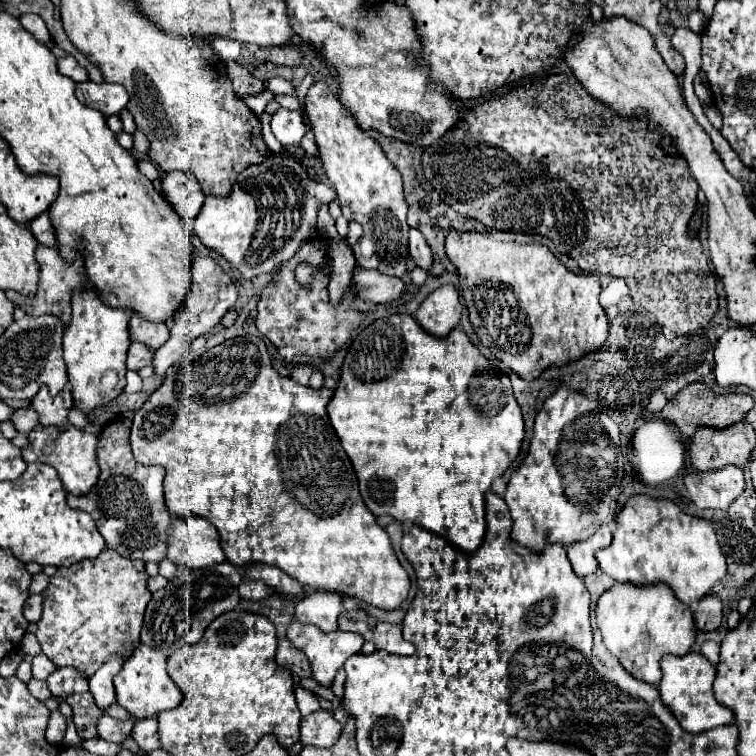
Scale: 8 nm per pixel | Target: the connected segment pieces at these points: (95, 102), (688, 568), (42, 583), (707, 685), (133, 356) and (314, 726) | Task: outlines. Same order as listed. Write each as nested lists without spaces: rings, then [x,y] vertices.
[[[83,81],[83,83],[77,83],[75,95],[83,105],[97,109],[103,115],[119,113],[121,109],[125,109],[129,101],[129,93],[123,89],[123,85],[117,85],[117,83],[97,85],[91,81]]]
[[[643,495],[631,497],[625,503],[621,513],[617,515],[617,531],[613,535],[613,543],[609,545],[609,549],[597,553],[597,561],[601,571],[619,583],[633,583],[633,585],[665,583],[673,589],[675,597],[685,605],[691,605],[709,595],[713,585],[727,575],[725,555],[721,551],[721,545],[717,543],[715,529],[709,521],[683,513],[675,503],[667,499],[649,499]]]
[[[37,573],[33,579],[31,579],[31,587],[29,587],[29,593],[43,593],[45,587],[49,583],[49,577],[45,573]]]
[[[687,653],[683,657],[663,657],[661,661],[661,681],[657,685],[661,703],[671,709],[677,723],[687,733],[703,733],[721,725],[733,723],[733,713],[729,709],[721,709],[713,697],[713,681],[715,681],[715,667],[701,655],[701,653]]]
[[[131,343],[129,353],[127,353],[127,369],[129,371],[139,371],[139,369],[151,365],[151,361],[153,361],[153,353],[151,353],[151,349],[147,349],[147,345]]]
[[[315,711],[301,721],[301,745],[331,747],[341,735],[341,725],[329,711]]]

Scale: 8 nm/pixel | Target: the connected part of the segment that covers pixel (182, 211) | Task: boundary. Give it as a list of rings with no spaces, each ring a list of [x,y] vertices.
[[[171,171],[161,181],[161,195],[165,201],[179,213],[183,221],[195,221],[205,195],[201,193],[201,185],[193,181],[187,173]]]

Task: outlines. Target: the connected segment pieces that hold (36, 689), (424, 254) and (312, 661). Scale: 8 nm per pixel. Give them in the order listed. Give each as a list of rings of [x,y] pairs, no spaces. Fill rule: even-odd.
[[[31,679],[31,681],[27,683],[27,689],[29,689],[29,693],[31,693],[33,697],[37,697],[39,701],[47,701],[47,699],[51,697],[51,693],[49,693],[49,689],[47,689],[47,683],[45,683],[45,681]]]
[[[411,229],[411,231],[409,231],[409,255],[413,257],[413,261],[415,261],[421,269],[425,269],[425,271],[431,269],[431,263],[433,263],[431,247],[427,245],[425,237],[421,235],[421,231],[417,231],[417,229]]]
[[[297,621],[287,627],[287,639],[307,655],[311,677],[323,687],[331,687],[335,673],[363,647],[363,637],[355,633],[321,633],[317,627]]]

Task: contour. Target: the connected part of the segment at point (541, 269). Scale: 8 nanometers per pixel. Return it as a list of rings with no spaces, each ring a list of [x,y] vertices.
[[[449,231],[447,233],[447,239],[445,239],[445,249],[447,249],[447,257],[451,259],[451,263],[457,267],[457,275],[459,275],[459,289],[461,289],[461,295],[465,299],[465,305],[469,309],[469,321],[481,341],[483,347],[491,349],[493,353],[497,353],[497,357],[507,365],[511,367],[521,379],[525,381],[535,381],[541,377],[541,373],[547,369],[547,367],[561,367],[569,361],[575,361],[575,359],[581,359],[585,357],[587,353],[593,353],[593,351],[599,351],[605,341],[607,341],[607,335],[609,335],[609,319],[603,311],[603,307],[599,305],[599,293],[601,293],[601,285],[599,285],[599,279],[595,275],[591,277],[579,277],[571,271],[567,271],[563,267],[563,263],[547,249],[547,245],[543,243],[529,243],[529,245],[519,245],[519,243],[513,243],[513,241],[493,241],[489,239],[487,235],[481,235],[481,233],[471,233],[471,231]]]

